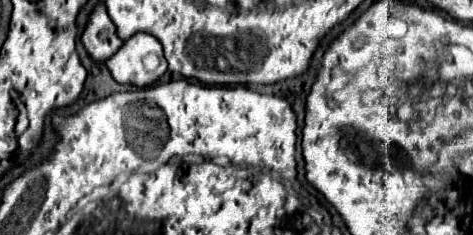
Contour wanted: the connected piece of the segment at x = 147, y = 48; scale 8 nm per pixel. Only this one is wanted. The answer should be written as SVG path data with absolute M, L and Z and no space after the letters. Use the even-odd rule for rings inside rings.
M138 32L130 36L120 50L106 60L106 66L112 74L112 78L120 84L134 84L134 86L150 86L156 82L164 72L166 72L166 60L162 54L162 44L154 40L154 36L146 32ZM154 54L156 56L156 66L154 70L146 68L144 58Z

